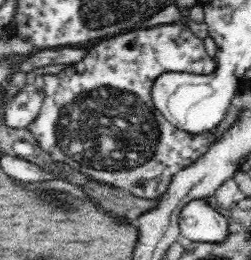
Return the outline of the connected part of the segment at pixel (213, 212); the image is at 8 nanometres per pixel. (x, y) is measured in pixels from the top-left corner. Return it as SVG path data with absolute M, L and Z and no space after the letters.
M211 199L190 200L181 211L180 234L195 242L219 242L227 234L227 218L217 211Z

